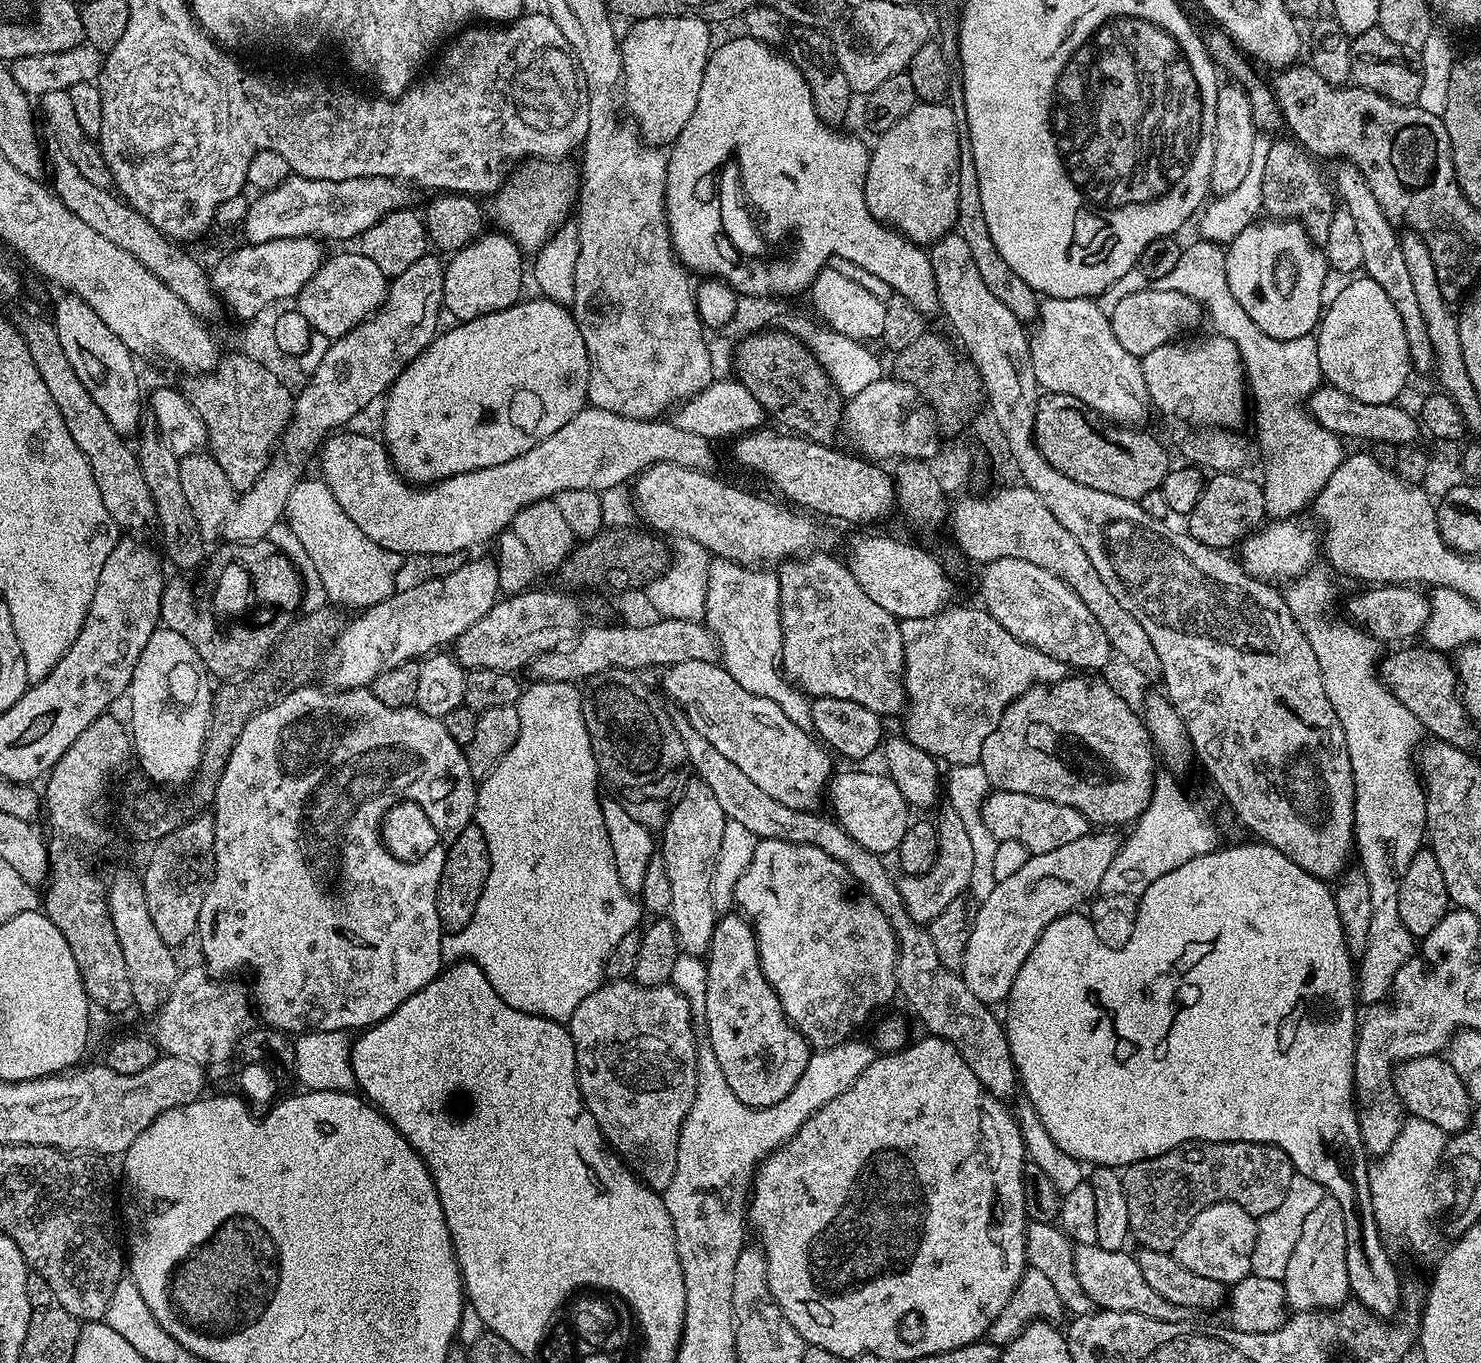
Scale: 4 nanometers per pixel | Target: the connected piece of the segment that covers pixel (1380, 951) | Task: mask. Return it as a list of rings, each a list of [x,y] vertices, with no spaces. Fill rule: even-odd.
[[[1308,570],[1291,581],[1284,592],[1284,600],[1290,606],[1290,614],[1296,616],[1304,636],[1310,642],[1314,658],[1318,658],[1322,682],[1326,686],[1326,698],[1330,698],[1346,738],[1346,750],[1352,767],[1352,785],[1356,795],[1354,852],[1357,857],[1360,855],[1358,868],[1369,883],[1370,903],[1373,906],[1369,940],[1358,960],[1356,984],[1361,1001],[1380,1000],[1391,993],[1398,970],[1418,948],[1417,937],[1412,936],[1410,930],[1406,930],[1406,922],[1402,922],[1402,914],[1398,914],[1398,886],[1402,886],[1402,878],[1410,866],[1410,858],[1414,858],[1414,854],[1420,851],[1426,840],[1426,793],[1417,769],[1416,772],[1412,769],[1412,747],[1426,736],[1426,729],[1414,714],[1410,714],[1410,710],[1406,710],[1406,706],[1402,706],[1402,702],[1398,702],[1398,698],[1378,675],[1378,661],[1382,651],[1380,652],[1381,645],[1376,637],[1369,636],[1355,623],[1339,624],[1336,620],[1327,620],[1324,617],[1324,607],[1335,598],[1336,588],[1328,581],[1326,573],[1314,571]]]

